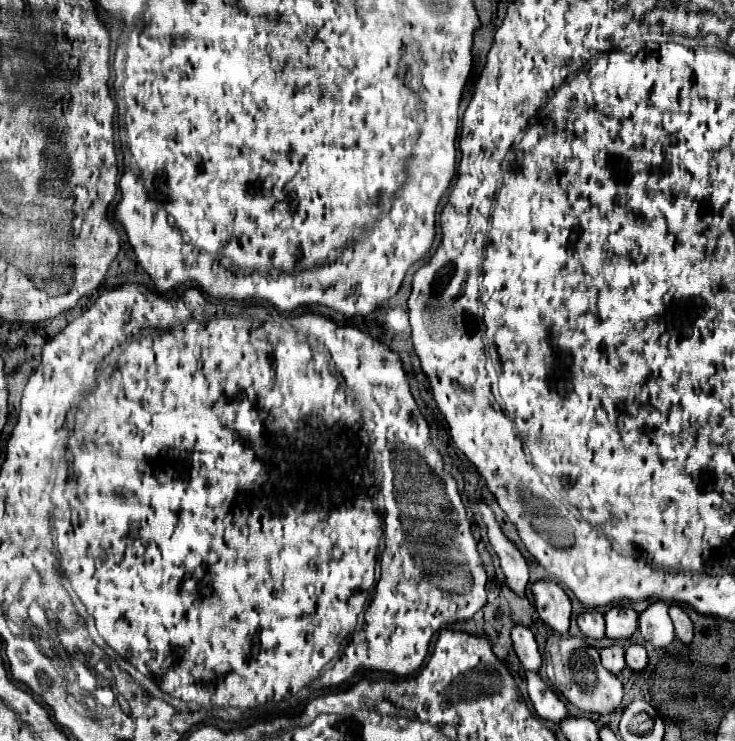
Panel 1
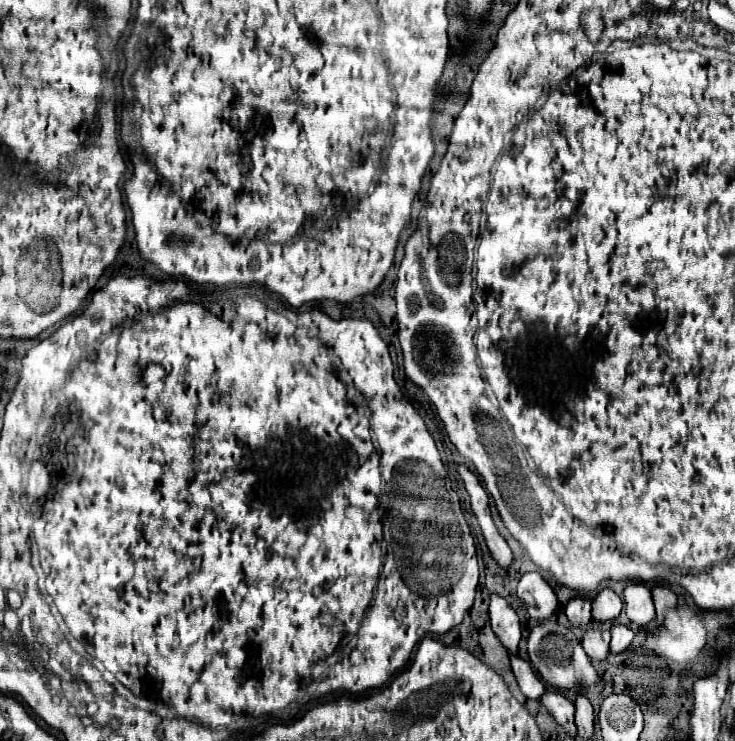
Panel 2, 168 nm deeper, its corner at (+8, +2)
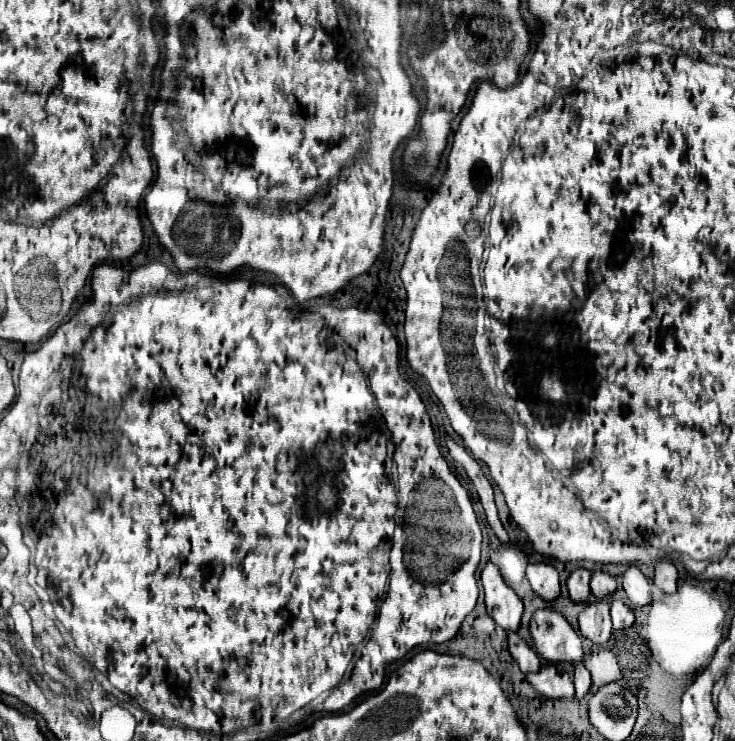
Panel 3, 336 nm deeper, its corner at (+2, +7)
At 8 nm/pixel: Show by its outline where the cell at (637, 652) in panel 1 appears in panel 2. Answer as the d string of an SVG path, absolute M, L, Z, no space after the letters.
M614 626L612 628L612 642L610 642L610 652L612 654L622 654L630 648L634 640L634 630L628 626Z

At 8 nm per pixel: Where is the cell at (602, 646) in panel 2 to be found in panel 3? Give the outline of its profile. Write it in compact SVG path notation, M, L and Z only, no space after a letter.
M594 599L584 611L578 615L578 627L580 633L602 645L612 635L612 621L610 621L610 603L606 599Z

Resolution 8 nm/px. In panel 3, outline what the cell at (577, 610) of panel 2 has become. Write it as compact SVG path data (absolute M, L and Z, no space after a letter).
M574 569L570 573L570 577L566 579L566 589L570 593L572 601L584 601L590 595L590 571L586 569Z

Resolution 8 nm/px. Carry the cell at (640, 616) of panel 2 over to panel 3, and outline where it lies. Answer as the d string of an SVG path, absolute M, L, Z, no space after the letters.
M628 565L622 577L622 587L630 599L630 605L634 607L644 607L650 603L650 581L642 575L642 571L636 565Z

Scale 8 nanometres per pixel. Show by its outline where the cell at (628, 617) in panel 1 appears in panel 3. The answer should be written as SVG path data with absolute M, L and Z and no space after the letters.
M596 571L592 573L590 579L590 591L594 597L604 597L608 593L612 593L616 589L616 579L604 571Z

